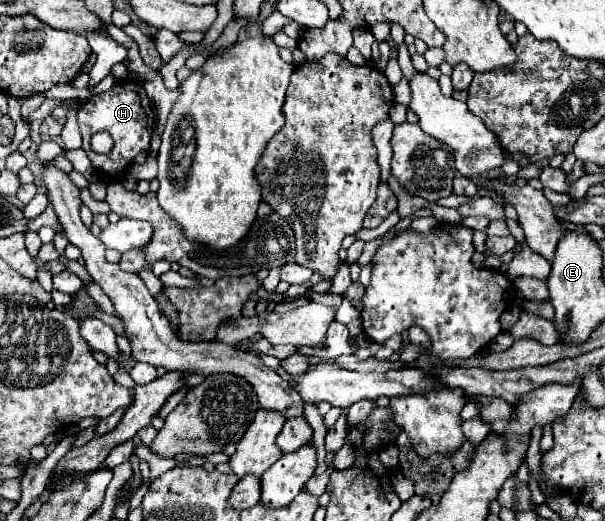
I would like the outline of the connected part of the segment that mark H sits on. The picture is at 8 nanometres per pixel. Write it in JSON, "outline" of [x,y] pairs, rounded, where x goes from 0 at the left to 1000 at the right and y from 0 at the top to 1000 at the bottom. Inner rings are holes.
{"outline":[[[198,155],[182,175],[155,182],[149,194],[142,194],[142,202],[129,213],[126,225],[129,225],[136,271],[139,271],[136,286],[142,290],[145,305],[152,309],[152,321],[175,336],[202,340],[208,332],[208,324],[218,317],[221,301],[228,294],[245,290],[245,282],[248,282],[248,263],[251,263],[251,248],[255,248],[255,217],[251,217],[251,202],[248,202],[248,190],[241,186],[238,167],[235,167],[235,186],[231,186],[225,155]],[[162,251],[179,251],[185,259],[188,286],[182,298],[162,298],[149,286],[149,263]]]}

